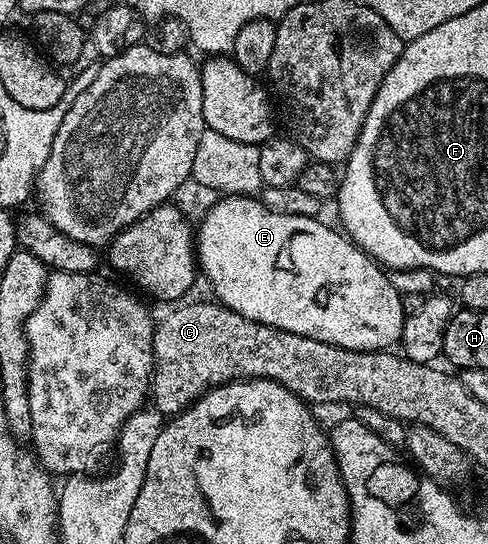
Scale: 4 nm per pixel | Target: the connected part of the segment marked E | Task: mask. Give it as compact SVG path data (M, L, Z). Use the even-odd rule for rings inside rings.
M224 195L207 213L203 216L203 221L197 224L195 232L195 251L197 253L197 264L207 275L207 280L211 283L211 288L215 291L214 299L218 303L225 305L229 310L241 314L258 324L268 324L274 328L280 328L293 334L301 334L305 338L313 338L317 342L325 342L333 346L341 346L349 350L358 352L378 352L390 349L398 345L399 335L403 329L403 297L397 289L391 285L390 275L376 261L372 260L354 240L348 238L342 231L334 232L327 224L322 224L315 216L302 216L301 214L281 214L273 212L263 205L262 199L254 195L249 196L228 196Z

